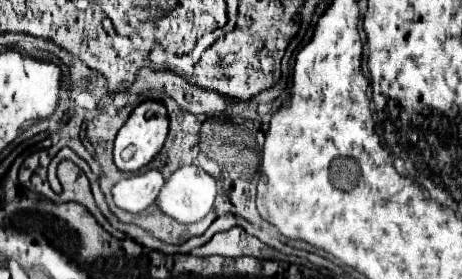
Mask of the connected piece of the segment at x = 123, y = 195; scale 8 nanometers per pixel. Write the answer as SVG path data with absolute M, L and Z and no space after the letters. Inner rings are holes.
M149 169L129 179L121 179L111 191L113 201L119 209L125 209L129 213L141 213L149 205L153 205L163 183L165 179L157 169Z

